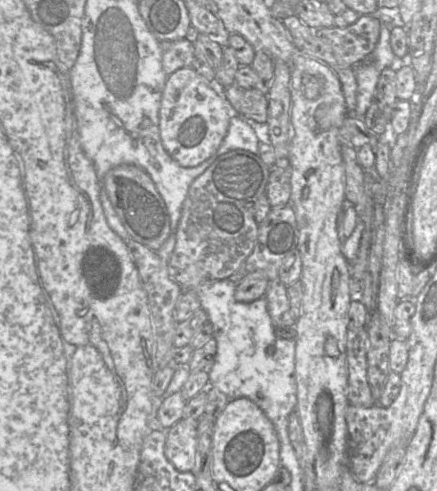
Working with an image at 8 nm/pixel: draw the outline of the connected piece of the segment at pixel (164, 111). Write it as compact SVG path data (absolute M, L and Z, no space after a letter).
M193 67L181 68L170 74L166 80L159 111L160 137L167 153L183 167L195 167L211 157L224 139L230 118L238 115L224 99L224 89L215 79L207 81Z

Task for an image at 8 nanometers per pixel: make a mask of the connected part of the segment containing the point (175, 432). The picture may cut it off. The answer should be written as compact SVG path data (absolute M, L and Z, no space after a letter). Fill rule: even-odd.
M181 419L166 430L164 454L179 472L191 472L197 453L197 422Z

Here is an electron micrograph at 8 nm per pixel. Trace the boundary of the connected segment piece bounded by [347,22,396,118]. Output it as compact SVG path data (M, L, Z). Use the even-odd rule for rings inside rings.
M381 22L380 35L374 50L354 67L357 81L356 108L348 116L363 118L370 104L375 100L375 92L383 69L395 65L396 56L390 44L390 30Z

